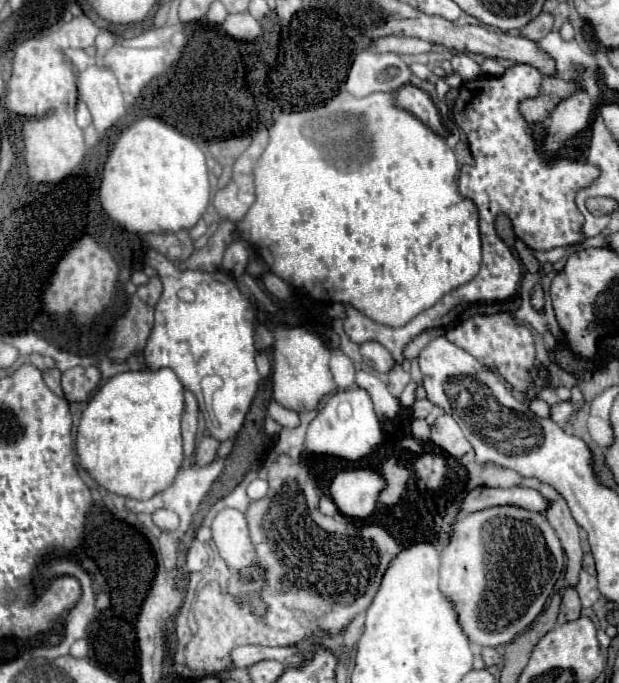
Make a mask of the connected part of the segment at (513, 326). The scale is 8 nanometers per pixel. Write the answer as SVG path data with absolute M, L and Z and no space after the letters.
M507 312L493 315L475 315L463 321L461 325L449 329L445 337L455 343L457 347L469 351L471 355L479 357L485 365L497 367L499 373L507 379L507 383L513 385L519 393L527 393L531 387L529 371L535 369L535 343L531 337L531 331L527 327L521 327L515 323L515 319Z

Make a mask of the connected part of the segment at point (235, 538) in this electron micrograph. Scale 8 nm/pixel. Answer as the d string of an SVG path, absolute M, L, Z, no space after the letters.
M223 509L213 519L211 531L221 557L227 561L231 569L239 571L245 577L255 577L255 579L263 575L261 569L251 567L251 563L255 563L255 549L249 539L247 519L241 511Z

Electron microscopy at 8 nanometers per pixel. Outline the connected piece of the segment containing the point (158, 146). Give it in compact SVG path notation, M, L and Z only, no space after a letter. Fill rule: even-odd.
M141 117L121 133L121 137L117 139L115 147L111 149L105 161L101 189L99 189L99 201L105 213L115 223L125 227L129 233L141 233L141 235L177 233L183 229L189 231L203 217L209 205L209 197L211 197L209 171L207 171L203 151L189 135L183 135L181 131L177 131L175 127L167 125L157 117Z

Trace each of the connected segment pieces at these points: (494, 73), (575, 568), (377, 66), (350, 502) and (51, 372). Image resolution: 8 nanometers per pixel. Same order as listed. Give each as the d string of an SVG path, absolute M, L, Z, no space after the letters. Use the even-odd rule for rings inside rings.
M487 59L483 65L481 65L483 73L489 75L489 77L501 77L505 73L505 67L497 61L497 59Z
M523 479L523 483L525 483L525 487L541 491L545 495L545 499L551 503L545 517L551 523L551 527L555 529L557 537L561 539L563 551L569 559L565 581L569 587L575 587L579 583L579 571L581 571L581 561L583 561L583 551L579 545L579 527L577 527L575 519L571 517L567 503L551 485L541 483L539 479Z
M359 51L349 69L345 89L355 97L365 97L377 91L393 93L411 81L411 69L397 53Z
M353 469L343 471L333 479L331 497L343 515L363 519L373 513L383 487L385 481L377 471Z
M45 369L45 371L43 371L43 379L45 379L45 383L47 383L57 395L63 395L63 391L61 391L61 383L57 383L57 377L59 377L59 371L57 371L57 369Z

